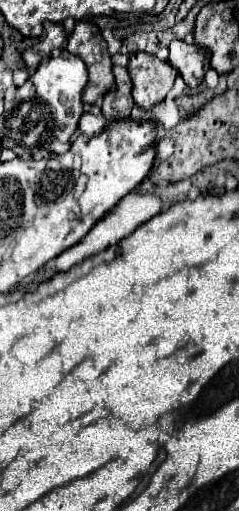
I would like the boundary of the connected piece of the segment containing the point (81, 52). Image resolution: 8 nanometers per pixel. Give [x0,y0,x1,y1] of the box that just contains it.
[67,20,113,104]

